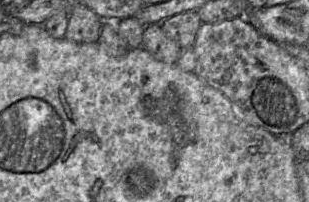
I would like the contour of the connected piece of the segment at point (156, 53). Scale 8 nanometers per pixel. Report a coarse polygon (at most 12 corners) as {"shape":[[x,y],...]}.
{"shape":[[160,24],[145,26],[141,47],[159,61],[177,62],[181,49]]}

